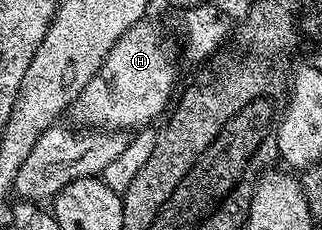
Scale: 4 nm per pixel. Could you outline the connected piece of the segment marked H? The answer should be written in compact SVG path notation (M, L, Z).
M139 20L115 42L92 82L73 100L72 112L78 115L79 125L94 130L141 130L167 111L175 95L174 52L148 21Z

